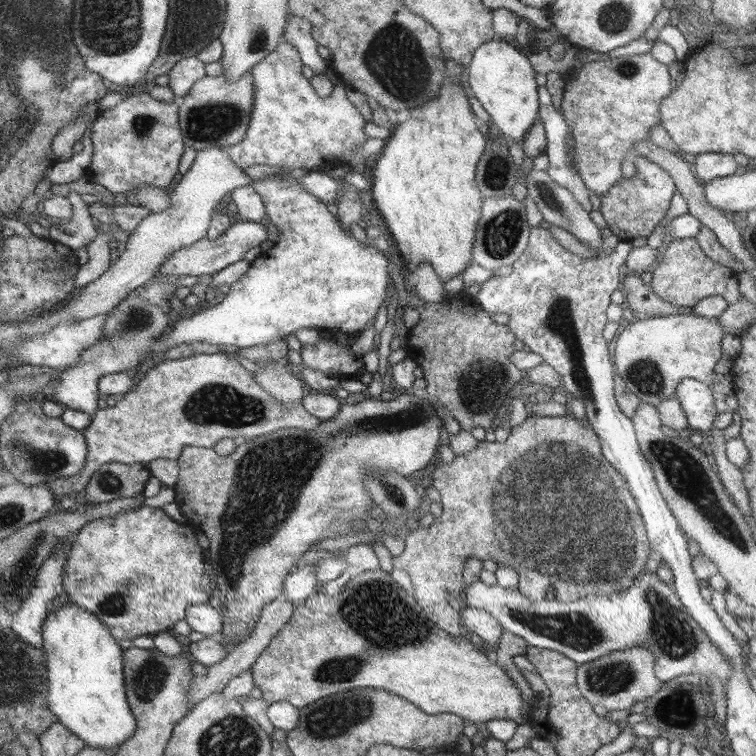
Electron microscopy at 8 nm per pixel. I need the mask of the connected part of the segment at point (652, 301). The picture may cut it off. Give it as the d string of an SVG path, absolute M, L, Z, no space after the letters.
M622 268L625 303L632 312L643 312L649 317L677 314L694 314L691 306L680 307L661 300L649 286L642 283L638 274Z

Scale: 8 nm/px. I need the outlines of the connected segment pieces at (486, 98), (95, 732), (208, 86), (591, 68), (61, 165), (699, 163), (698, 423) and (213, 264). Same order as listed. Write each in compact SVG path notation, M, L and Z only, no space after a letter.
M491 39L474 50L470 65L465 68L464 78L469 92L490 116L491 125L497 127L505 138L521 140L537 116L535 72L527 58L521 56L512 45L505 44L504 40Z
M73 603L48 610L41 628L50 711L88 747L116 750L135 730L135 719L123 694L118 640L94 614Z
M249 72L235 82L223 78L203 77L195 81L179 101L179 126L186 146L196 151L211 147L236 145L245 136L254 102L254 76Z
M650 53L625 55L612 60L594 57L579 70L573 69L567 73L564 79L567 81L562 92L563 101L560 110L574 140L573 166L578 170L579 176L590 192L601 198L621 181L620 166L623 157L627 154L632 156L632 146L637 141L648 140L649 128L660 124L661 100L671 92L669 86L671 80L665 65L659 64Z
M90 126L83 132L82 145L83 148L79 153L73 153L69 160L59 162L58 160L45 170L42 178L45 178L50 185L67 184L67 182L75 182L86 174L86 168L91 160L91 140L89 138Z
M706 152L694 155L694 158L696 178L701 183L732 175L737 170L732 154Z
M684 378L674 390L674 397L692 431L709 432L713 428L715 406L711 390L705 383L701 384L698 379Z
M237 220L231 224L225 232L214 239L208 239L206 236L185 248L176 250L159 267L158 274L169 277L173 276L203 276L204 274L214 275L225 266L243 260L245 252L250 248L259 246L261 242L267 239L265 229L259 224L253 222Z

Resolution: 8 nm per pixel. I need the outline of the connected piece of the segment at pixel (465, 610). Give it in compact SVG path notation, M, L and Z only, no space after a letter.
M462 607L459 611L461 626L466 635L473 632L481 638L490 656L497 649L498 638L501 636L502 625L487 611L473 607Z

